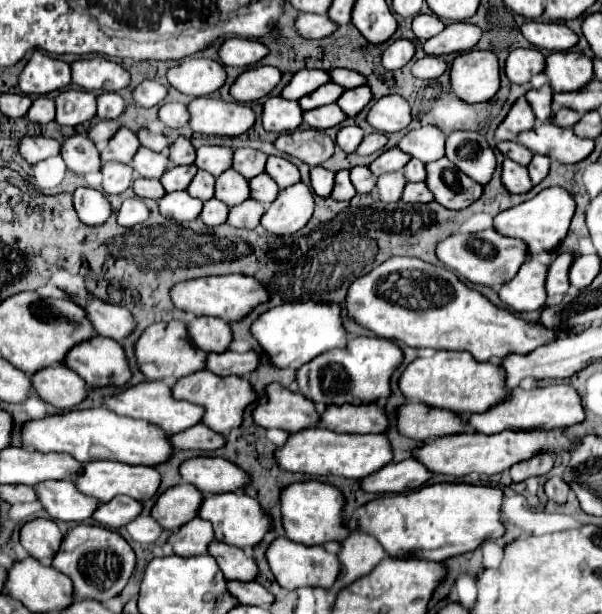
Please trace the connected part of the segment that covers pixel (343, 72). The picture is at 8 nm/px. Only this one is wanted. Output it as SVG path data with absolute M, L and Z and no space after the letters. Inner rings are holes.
M329 69L329 77L331 77L333 83L337 83L337 85L341 85L345 89L365 85L365 77L355 73L355 71L349 71L349 69Z

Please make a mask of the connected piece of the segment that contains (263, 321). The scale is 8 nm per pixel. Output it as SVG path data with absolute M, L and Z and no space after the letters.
M285 303L273 307L259 315L251 325L251 335L261 345L263 353L269 357L273 367L291 367L299 369L317 355L345 347L345 329L341 327L341 309L339 305L329 303Z

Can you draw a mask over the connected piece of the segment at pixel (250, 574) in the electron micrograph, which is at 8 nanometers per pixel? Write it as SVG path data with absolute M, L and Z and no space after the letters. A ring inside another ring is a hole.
M211 541L207 553L215 557L219 569L223 571L225 579L237 579L237 581L253 581L257 575L257 565L253 557L233 545L225 545L221 541Z

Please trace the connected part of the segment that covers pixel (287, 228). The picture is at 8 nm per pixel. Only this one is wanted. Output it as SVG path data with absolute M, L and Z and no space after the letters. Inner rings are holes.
M295 183L279 191L277 201L269 203L261 225L273 235L291 235L299 231L313 215L313 193L307 185Z

